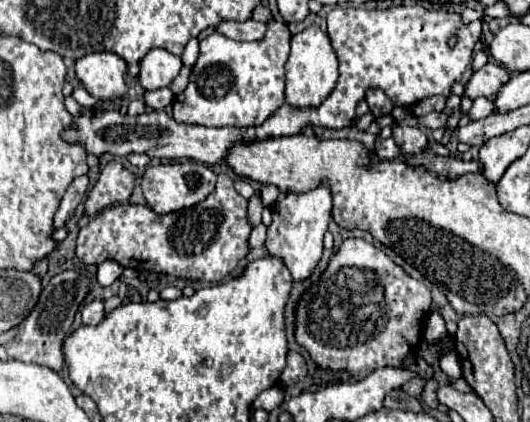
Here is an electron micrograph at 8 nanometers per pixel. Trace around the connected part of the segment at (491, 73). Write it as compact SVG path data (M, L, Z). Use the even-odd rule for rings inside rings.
M488 60L486 66L472 72L470 80L464 86L464 96L470 100L474 100L476 96L486 96L488 100L492 101L496 97L498 88L509 79L510 74L502 64Z

